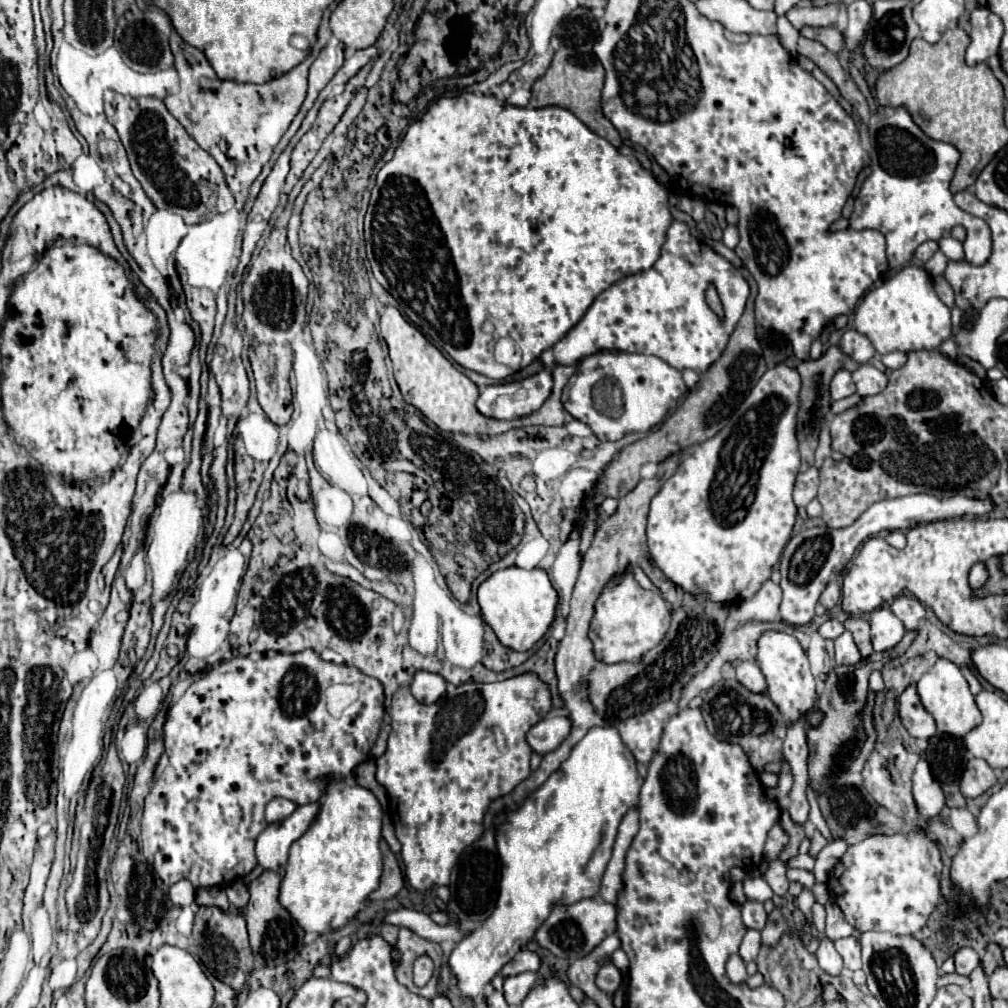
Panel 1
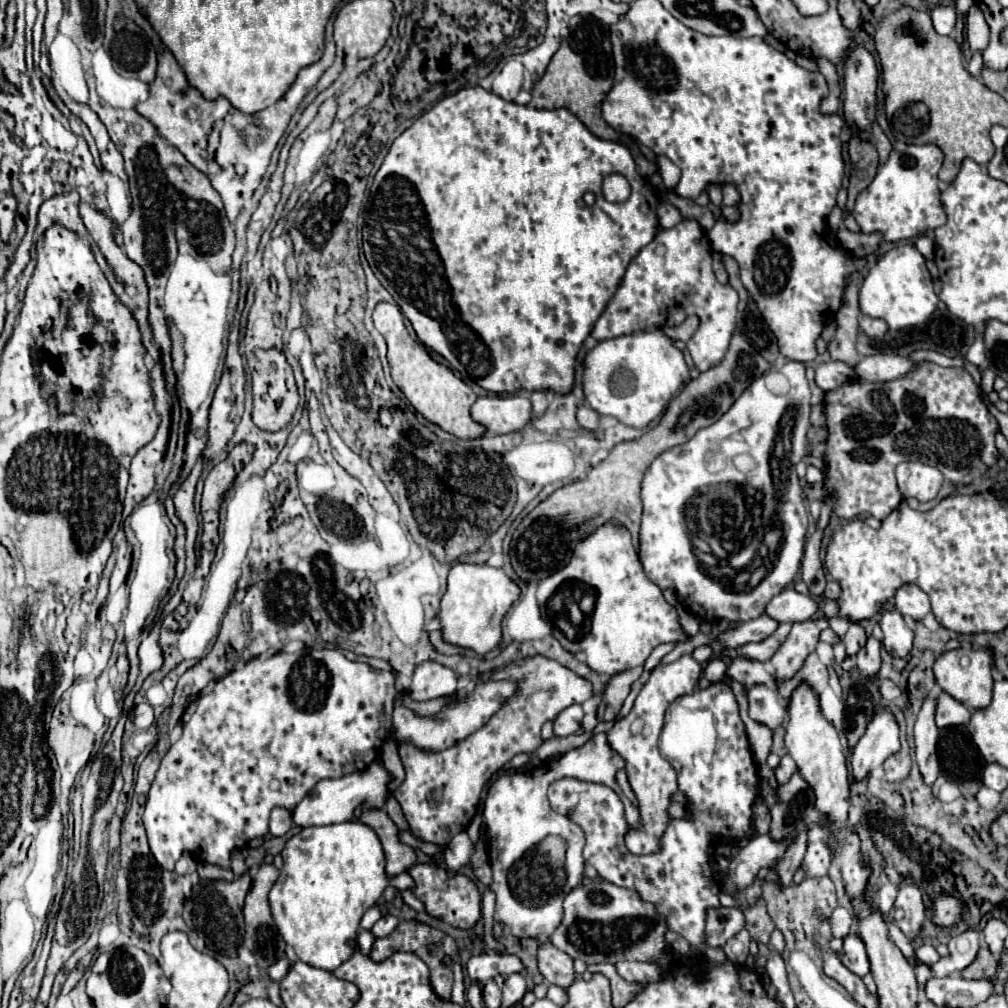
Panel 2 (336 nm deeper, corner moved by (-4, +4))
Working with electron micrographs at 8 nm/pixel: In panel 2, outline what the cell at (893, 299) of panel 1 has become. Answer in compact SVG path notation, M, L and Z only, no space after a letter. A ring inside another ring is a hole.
M904 244L886 252L878 264L870 268L860 288L862 314L870 318L882 318L894 332L922 324L922 320L928 320L932 316L936 304L938 296L932 286L932 276L926 268L924 256L916 250L914 244Z

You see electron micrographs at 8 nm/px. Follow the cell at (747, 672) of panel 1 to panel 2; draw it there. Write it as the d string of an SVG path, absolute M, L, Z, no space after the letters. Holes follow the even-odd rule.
M754 684L748 688L750 702L750 718L766 724L768 728L776 728L784 720L784 704L780 694L766 684Z

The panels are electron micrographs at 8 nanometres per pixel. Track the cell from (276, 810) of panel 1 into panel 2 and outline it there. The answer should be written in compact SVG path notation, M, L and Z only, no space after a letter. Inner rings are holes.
M276 806L270 814L270 834L272 836L284 836L292 828L292 814L290 810Z

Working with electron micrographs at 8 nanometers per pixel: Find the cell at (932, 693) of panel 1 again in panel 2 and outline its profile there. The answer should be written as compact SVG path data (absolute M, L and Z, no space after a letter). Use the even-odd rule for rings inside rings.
M958 648L958 650L950 650L944 652L936 662L934 662L934 676L936 676L936 684L948 692L954 700L962 702L968 708L980 710L986 708L992 700L992 676L990 676L990 668L992 668L992 652L990 650L966 650L966 648Z

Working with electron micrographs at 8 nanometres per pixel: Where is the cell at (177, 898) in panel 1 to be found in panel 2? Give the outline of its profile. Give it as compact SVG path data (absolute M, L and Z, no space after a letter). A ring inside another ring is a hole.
M184 854L184 856L176 862L176 872L178 872L178 874L192 874L192 872L196 872L196 866L198 866L198 862L194 860L194 856L192 856L192 854Z

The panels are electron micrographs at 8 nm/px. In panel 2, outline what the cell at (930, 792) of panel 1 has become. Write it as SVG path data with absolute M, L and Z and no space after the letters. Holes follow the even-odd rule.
M926 698L924 706L914 724L914 742L916 742L916 762L920 774L928 786L932 786L940 774L936 742L938 742L938 728L934 724L934 698Z

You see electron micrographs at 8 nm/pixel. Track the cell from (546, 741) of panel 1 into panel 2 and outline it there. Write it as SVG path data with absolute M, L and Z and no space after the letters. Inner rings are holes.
M578 704L562 710L554 720L554 734L562 738L562 736L570 736L570 734L580 732L582 716L584 716L584 712L582 712L582 706L578 706Z

